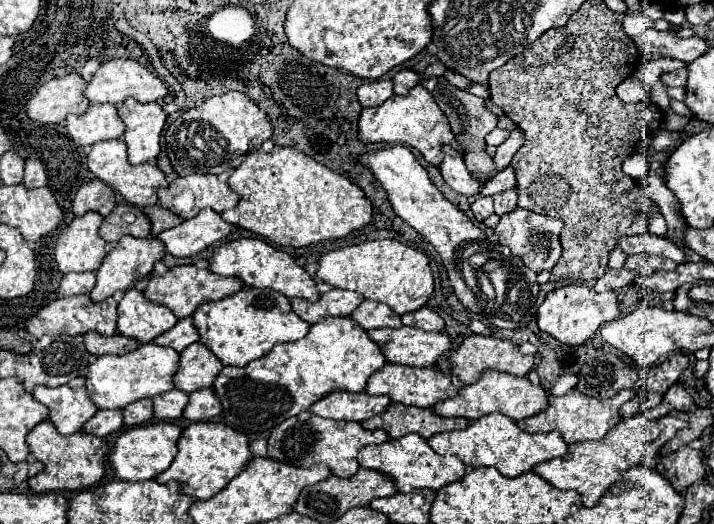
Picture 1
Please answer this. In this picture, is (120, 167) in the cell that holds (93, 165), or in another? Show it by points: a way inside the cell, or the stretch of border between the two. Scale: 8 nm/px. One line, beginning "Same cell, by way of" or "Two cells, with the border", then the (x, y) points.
Same cell, by way of (104, 171), (119, 166)

